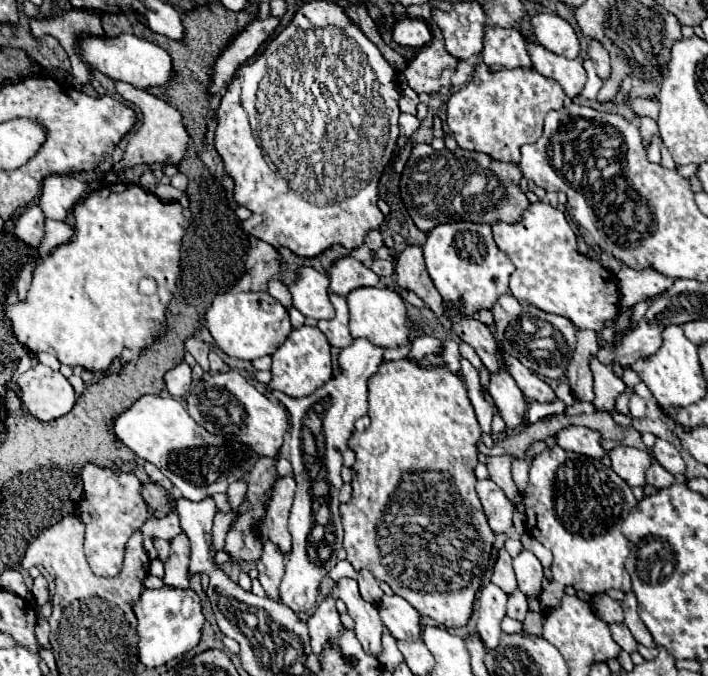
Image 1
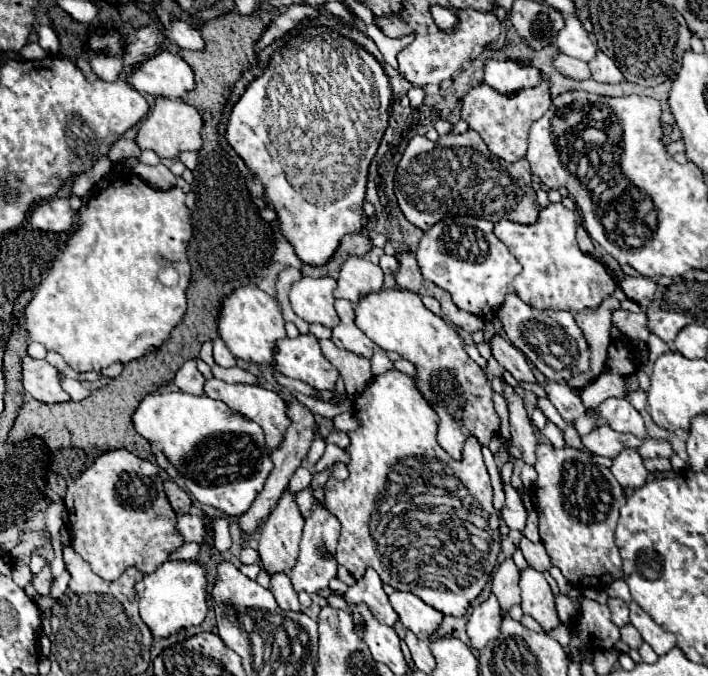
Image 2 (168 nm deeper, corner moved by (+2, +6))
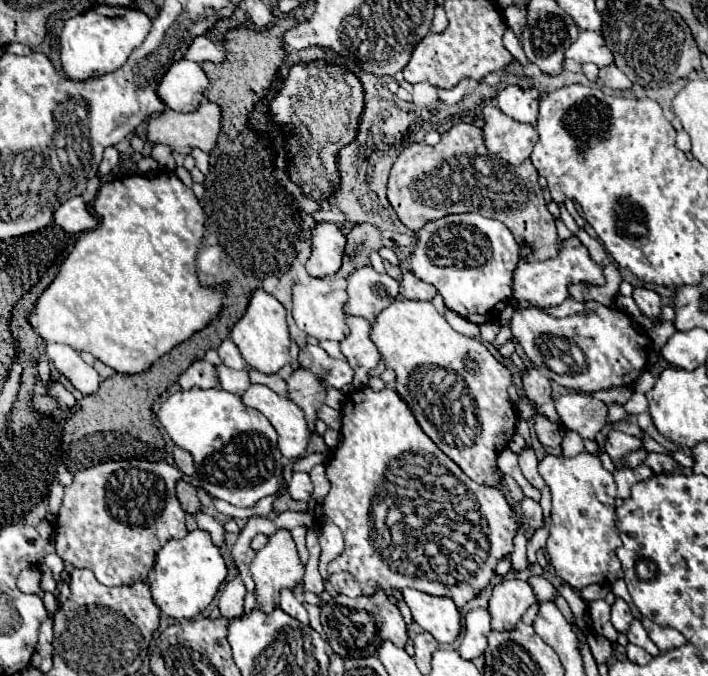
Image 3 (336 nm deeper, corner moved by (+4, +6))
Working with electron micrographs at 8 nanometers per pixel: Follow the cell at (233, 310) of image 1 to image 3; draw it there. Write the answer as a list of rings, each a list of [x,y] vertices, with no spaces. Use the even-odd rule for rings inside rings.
[[[255,289],[251,293],[249,305],[243,317],[233,325],[229,339],[237,345],[245,363],[261,373],[277,373],[283,365],[291,361],[291,355],[289,355],[291,341],[289,341],[289,329],[285,321],[285,309],[275,297],[271,297],[263,289]]]

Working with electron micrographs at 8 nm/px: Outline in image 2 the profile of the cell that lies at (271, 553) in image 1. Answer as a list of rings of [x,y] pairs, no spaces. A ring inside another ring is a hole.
[[[285,573],[271,575],[271,593],[275,595],[275,599],[277,599],[281,609],[301,613],[301,605],[297,601],[297,593],[295,593],[295,589],[291,585],[291,579]]]

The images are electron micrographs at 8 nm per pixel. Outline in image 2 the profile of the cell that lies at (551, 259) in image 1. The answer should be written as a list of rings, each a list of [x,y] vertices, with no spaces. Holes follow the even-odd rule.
[[[551,203],[547,209],[541,209],[539,221],[533,225],[513,221],[499,221],[495,225],[495,235],[507,245],[523,267],[513,281],[515,293],[521,301],[535,309],[565,309],[575,313],[585,307],[595,309],[617,289],[617,283],[611,279],[607,269],[593,257],[581,253],[575,231],[577,213],[565,209],[561,203]]]

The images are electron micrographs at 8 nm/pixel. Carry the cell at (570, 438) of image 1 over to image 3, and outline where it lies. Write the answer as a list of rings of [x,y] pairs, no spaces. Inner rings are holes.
[[[611,431],[611,433],[607,433],[605,443],[603,443],[605,453],[607,453],[615,463],[621,461],[627,453],[631,453],[631,451],[635,451],[635,449],[639,449],[639,447],[643,447],[641,439],[637,439],[637,437],[633,437],[633,435],[625,435],[625,433],[621,433],[621,431]]]

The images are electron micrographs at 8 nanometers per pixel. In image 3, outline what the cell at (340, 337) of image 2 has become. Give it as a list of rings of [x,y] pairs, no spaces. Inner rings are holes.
[[[345,315],[345,323],[349,327],[349,335],[339,343],[339,347],[341,347],[341,353],[345,355],[347,363],[355,371],[353,387],[363,389],[363,387],[367,387],[369,371],[377,367],[381,355],[379,355],[379,349],[369,339],[371,325],[367,319],[355,317],[355,315]]]

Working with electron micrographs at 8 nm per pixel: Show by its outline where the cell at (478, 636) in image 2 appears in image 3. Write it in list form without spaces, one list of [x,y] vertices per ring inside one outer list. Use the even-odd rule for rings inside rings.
[[[473,609],[465,615],[465,635],[459,645],[463,659],[475,659],[483,655],[487,647],[487,635],[491,631],[491,615],[487,609]]]

